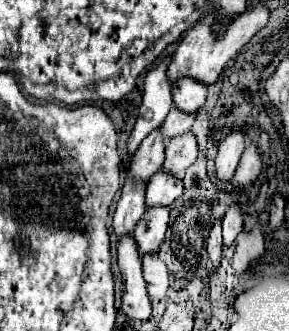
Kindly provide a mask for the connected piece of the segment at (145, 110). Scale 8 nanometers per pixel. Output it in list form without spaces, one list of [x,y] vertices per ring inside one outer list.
[[[168,57],[146,75],[138,121],[136,121],[132,135],[128,139],[128,153],[130,155],[132,155],[132,151],[136,151],[140,141],[150,131],[160,127],[160,123],[166,119],[168,111],[172,109],[172,95],[170,95],[170,83],[166,79],[166,67],[168,67]]]

